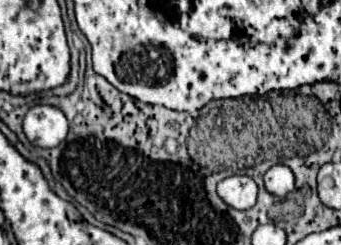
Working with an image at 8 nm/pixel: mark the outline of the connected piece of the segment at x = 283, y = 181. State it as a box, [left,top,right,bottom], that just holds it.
[265,165,295,195]

